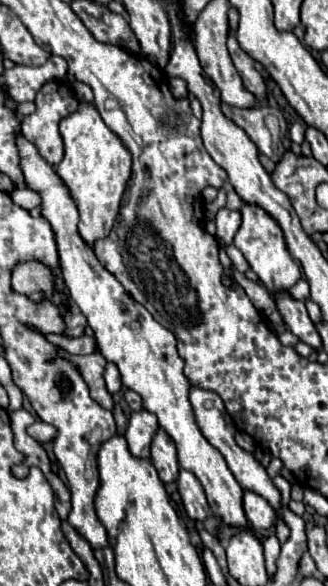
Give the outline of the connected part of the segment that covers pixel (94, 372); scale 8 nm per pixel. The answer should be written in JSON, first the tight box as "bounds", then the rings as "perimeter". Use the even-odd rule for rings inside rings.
{"bounds":[57,349,113,409],"perimeter":[[[57,349],[59,357],[69,359],[73,365],[77,365],[83,381],[89,385],[91,397],[105,409],[113,409],[113,399],[109,391],[105,389],[105,379],[103,379],[103,367],[105,367],[105,357],[101,353],[91,353],[91,355],[71,355],[65,349]]]}

